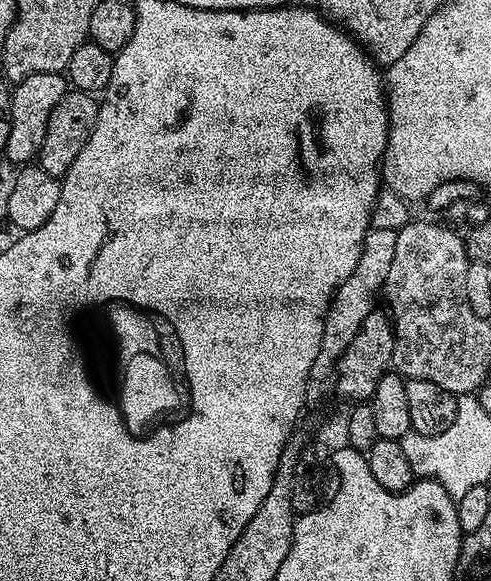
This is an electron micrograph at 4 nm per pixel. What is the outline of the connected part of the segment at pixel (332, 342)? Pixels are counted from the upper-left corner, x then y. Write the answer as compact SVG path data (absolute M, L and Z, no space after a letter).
M371 228L363 240L361 256L357 258L357 270L345 278L331 299L331 307L327 309L327 317L323 323L321 334L321 350L317 350L317 362L311 371L311 380L323 380L332 375L335 363L345 354L345 346L353 342L357 330L361 330L361 322L369 318L371 312L376 311L375 295L378 297L383 291L383 283L387 280L389 266L393 263L393 253L397 247L397 232L393 230L377 230Z

